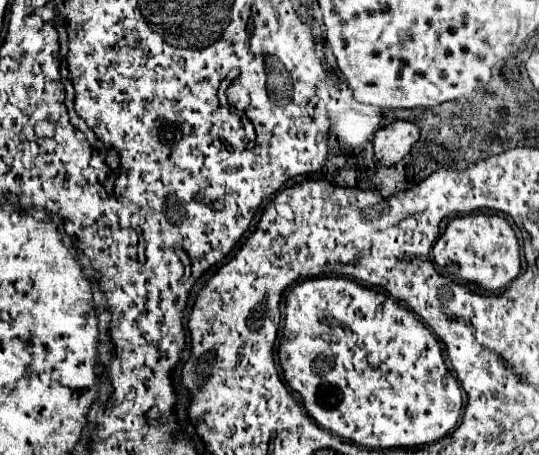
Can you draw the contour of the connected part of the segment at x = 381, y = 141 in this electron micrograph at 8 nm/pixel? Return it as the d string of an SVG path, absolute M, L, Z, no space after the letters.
M393 121L391 125L383 127L375 135L375 157L381 165L391 167L399 163L419 139L419 127L409 121Z

